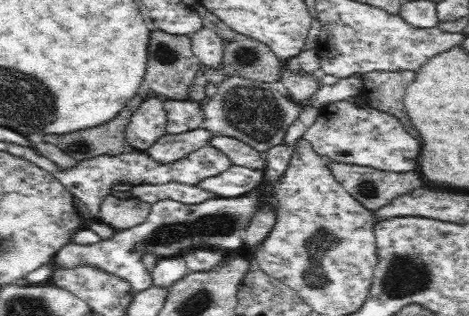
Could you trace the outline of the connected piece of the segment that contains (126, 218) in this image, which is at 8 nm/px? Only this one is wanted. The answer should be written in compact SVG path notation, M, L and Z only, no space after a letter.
M118 195L108 196L101 202L99 219L114 230L126 230L143 224L152 212L152 205L132 197L121 199Z

